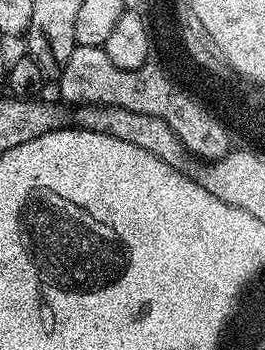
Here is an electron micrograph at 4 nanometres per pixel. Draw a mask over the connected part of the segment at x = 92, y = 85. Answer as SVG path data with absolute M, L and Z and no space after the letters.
M75 46L72 57L68 57L68 61L62 64L58 77L58 91L63 95L59 96L67 104L103 103L106 107L132 109L136 113L160 117L168 121L170 128L177 133L193 156L208 161L218 159L231 150L231 132L217 114L206 115L202 104L193 95L174 91L174 87L166 83L158 71L134 72L132 69L120 69L120 65L112 65L112 57L108 57L105 47Z

